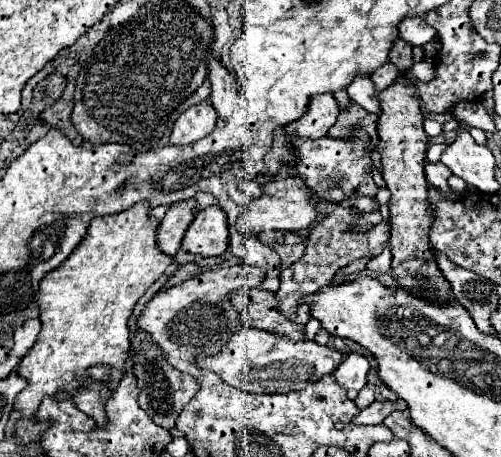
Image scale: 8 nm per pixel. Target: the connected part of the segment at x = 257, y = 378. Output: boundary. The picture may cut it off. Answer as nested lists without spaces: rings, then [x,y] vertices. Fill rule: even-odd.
[[[243,328],[233,334],[219,354],[195,358],[199,368],[213,370],[225,384],[249,394],[287,394],[291,390],[303,390],[305,384],[313,384],[325,374],[331,374],[341,362],[341,352],[331,346],[309,340],[283,340],[255,328]]]

